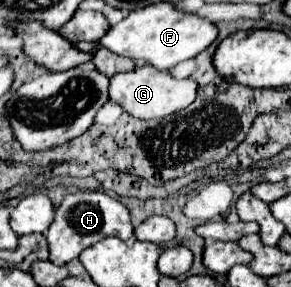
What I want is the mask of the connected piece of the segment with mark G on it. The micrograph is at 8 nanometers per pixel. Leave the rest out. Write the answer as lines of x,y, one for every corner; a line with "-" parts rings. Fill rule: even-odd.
139,65
129,73
117,73
115,77
111,77
109,95
129,115
137,119
153,119
171,115
191,105
197,97
197,83
193,79
175,79
169,71
159,71
153,65

